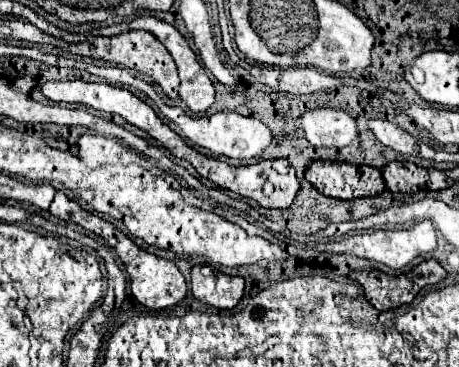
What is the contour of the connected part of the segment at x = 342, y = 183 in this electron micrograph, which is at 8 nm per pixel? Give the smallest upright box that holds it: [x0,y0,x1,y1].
[306,162,386,200]

